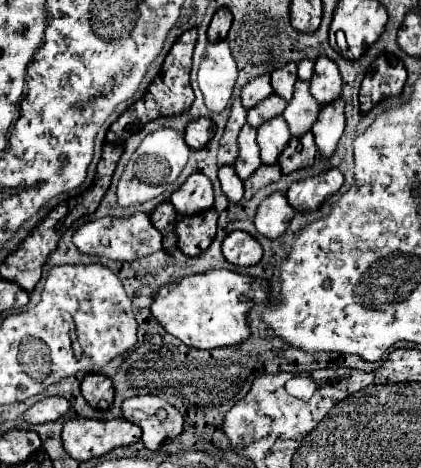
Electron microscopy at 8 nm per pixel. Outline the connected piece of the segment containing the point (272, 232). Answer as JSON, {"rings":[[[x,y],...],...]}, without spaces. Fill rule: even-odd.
{"rings":[[[273,193],[259,205],[255,227],[263,237],[279,239],[287,231],[293,215],[295,209],[289,205],[287,197],[283,193]]]}

